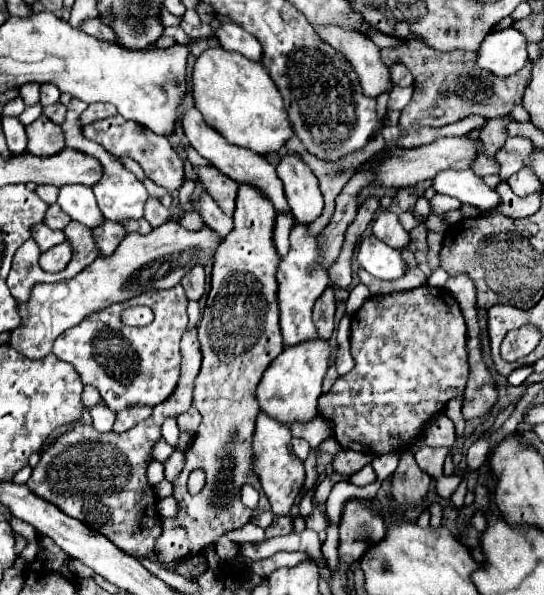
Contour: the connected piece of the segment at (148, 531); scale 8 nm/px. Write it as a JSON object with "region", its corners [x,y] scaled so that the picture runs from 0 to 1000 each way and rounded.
{"region":[[[360,550],[342,553],[335,566],[335,637],[327,657],[287,681],[272,704],[232,728],[180,728],[169,714],[140,711],[140,718],[114,728],[74,765],[74,778],[63,785],[59,802],[48,812],[55,825],[188,896],[235,933],[294,943],[283,929],[283,913],[294,899],[294,866],[287,859],[287,829],[268,805],[268,785],[283,745],[298,734],[294,714],[301,704],[327,701],[349,684],[368,607],[371,593]]]}

